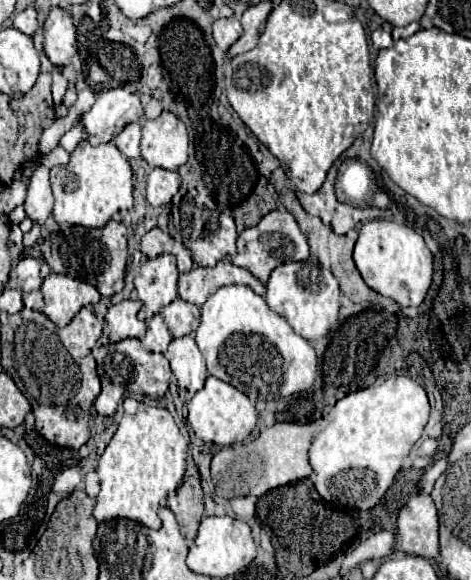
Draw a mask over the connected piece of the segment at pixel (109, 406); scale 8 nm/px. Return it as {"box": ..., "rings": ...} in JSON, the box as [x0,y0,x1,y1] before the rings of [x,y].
{"box":[93,339,171,415],"rings":[[[123,339],[115,345],[93,349],[93,357],[97,361],[97,371],[101,377],[101,393],[95,399],[95,409],[99,415],[115,415],[117,411],[117,387],[123,387],[133,395],[147,395],[151,399],[159,399],[169,389],[171,369],[169,361],[161,353],[149,353],[141,347],[139,339]]]}

